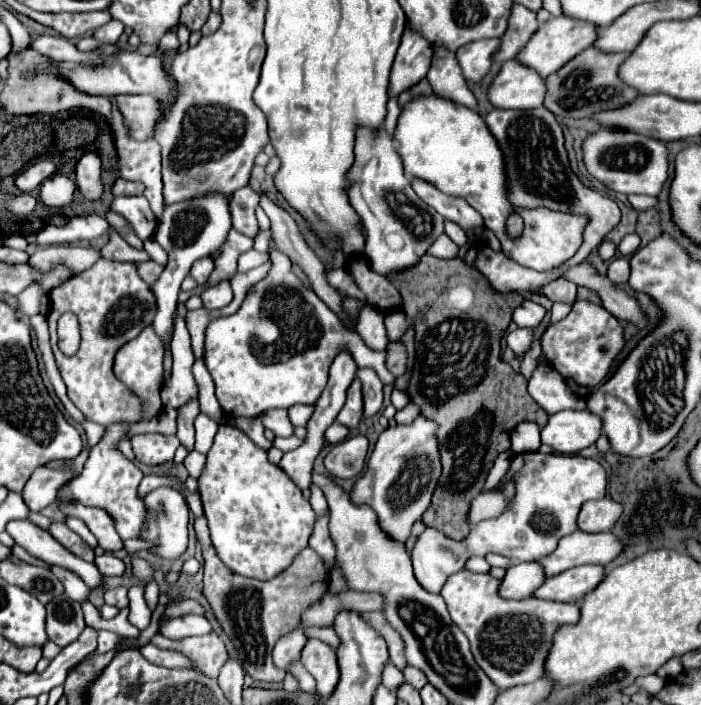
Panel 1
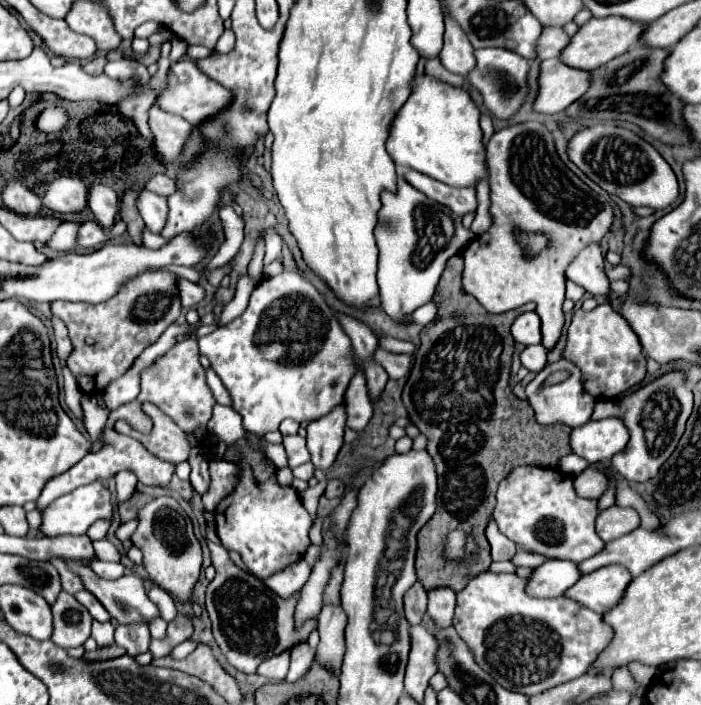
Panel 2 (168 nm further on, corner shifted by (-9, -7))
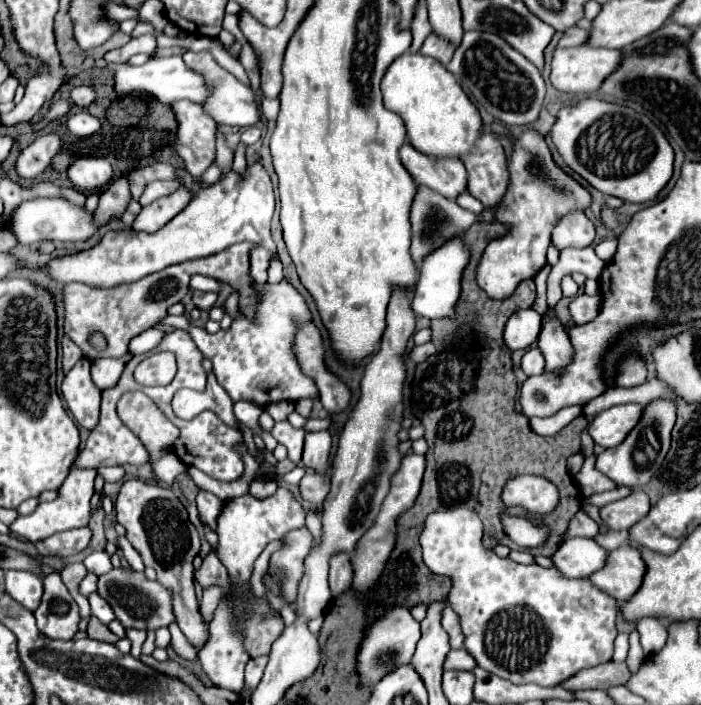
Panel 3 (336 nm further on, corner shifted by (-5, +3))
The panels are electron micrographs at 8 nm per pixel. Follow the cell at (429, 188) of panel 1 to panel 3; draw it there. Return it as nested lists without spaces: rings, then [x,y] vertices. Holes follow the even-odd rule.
[[[406,142],[400,148],[400,160],[416,184],[428,186],[448,200],[456,200],[466,190],[466,168],[458,158],[424,156]]]

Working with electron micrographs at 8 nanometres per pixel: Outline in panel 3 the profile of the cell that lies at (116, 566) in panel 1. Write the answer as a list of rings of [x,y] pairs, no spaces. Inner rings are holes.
[[[92,552],[90,556],[84,558],[84,566],[88,568],[88,572],[96,576],[108,574],[112,570],[112,562],[110,562],[110,556],[106,556],[106,552]]]

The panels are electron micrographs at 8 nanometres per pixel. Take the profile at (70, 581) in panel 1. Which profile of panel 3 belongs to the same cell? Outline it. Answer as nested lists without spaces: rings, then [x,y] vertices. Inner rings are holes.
[[[90,594],[88,596],[90,600],[90,608],[92,608],[92,614],[102,622],[102,624],[110,624],[112,620],[116,620],[112,608],[108,606],[108,602],[104,598],[100,598],[98,594]]]

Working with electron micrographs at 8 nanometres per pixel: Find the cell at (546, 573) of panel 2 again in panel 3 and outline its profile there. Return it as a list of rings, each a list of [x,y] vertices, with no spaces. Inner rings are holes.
[[[568,538],[552,556],[556,568],[568,578],[588,578],[604,568],[608,552],[592,538]]]

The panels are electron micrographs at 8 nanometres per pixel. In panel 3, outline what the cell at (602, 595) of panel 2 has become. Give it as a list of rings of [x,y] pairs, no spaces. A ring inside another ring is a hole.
[[[624,544],[608,554],[606,566],[592,574],[590,582],[612,598],[626,602],[638,592],[644,574],[646,564],[642,560],[642,554],[636,548]]]

